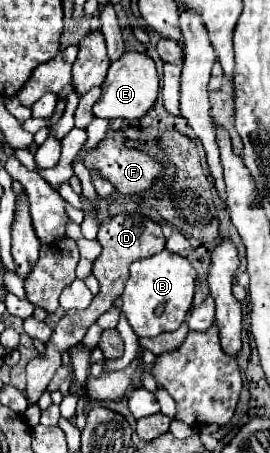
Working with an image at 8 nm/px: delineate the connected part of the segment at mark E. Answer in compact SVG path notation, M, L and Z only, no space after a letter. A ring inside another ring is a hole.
M137 51L125 53L121 59L111 63L101 89L103 89L103 95L93 105L95 117L103 117L103 119L117 119L117 117L139 119L139 117L143 117L153 107L157 93L159 93L159 75L155 69L155 61L145 53L137 53Z

